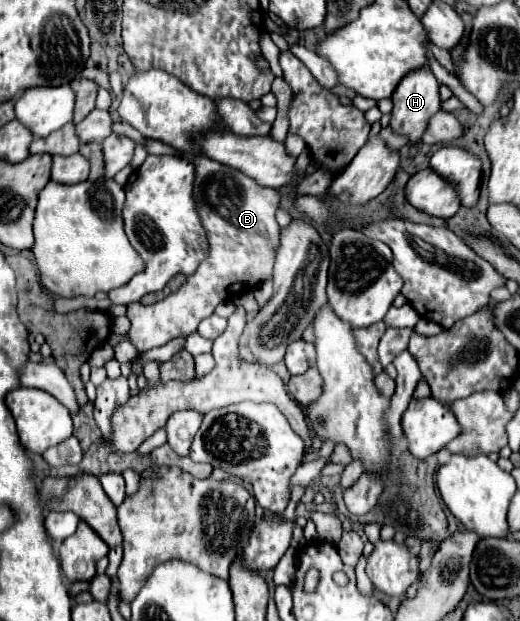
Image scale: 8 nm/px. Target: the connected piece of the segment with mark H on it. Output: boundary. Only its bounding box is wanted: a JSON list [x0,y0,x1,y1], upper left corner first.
[391,69,441,145]

